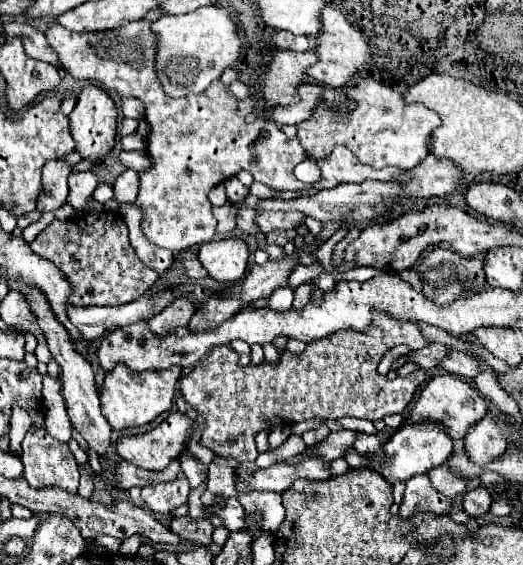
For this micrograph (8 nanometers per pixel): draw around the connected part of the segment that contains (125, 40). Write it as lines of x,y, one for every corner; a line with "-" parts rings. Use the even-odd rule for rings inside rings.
149,20
125,22
117,30
105,30
105,32
69,32
67,28
53,24
45,30
45,36
51,48
59,54
61,68
65,68
73,78
93,80
93,82
99,82
99,86
103,86
105,90
119,92
119,96
135,96
143,100
145,118
151,124
147,150
153,158
153,166
141,172
137,204
145,212
143,230
145,230
145,236
153,244
161,248
169,248
173,252
183,252
189,248
197,248
205,242
211,242
215,236
217,220
211,212
213,206
207,194
211,188
235,176
239,170
251,172
255,182
261,182
273,190
293,190
293,192
299,190
299,180
293,168
299,162
307,160
309,154
305,154
297,138
287,138
285,132
277,126
277,122
269,118
257,118
253,122
245,122
237,106
239,100
229,92
227,84
223,84
221,80
215,80
207,88
207,92
187,94
185,98
169,98
163,92
161,80
157,72
153,70
153,62
149,62
149,58
141,58
141,54
157,54
157,36
151,30

